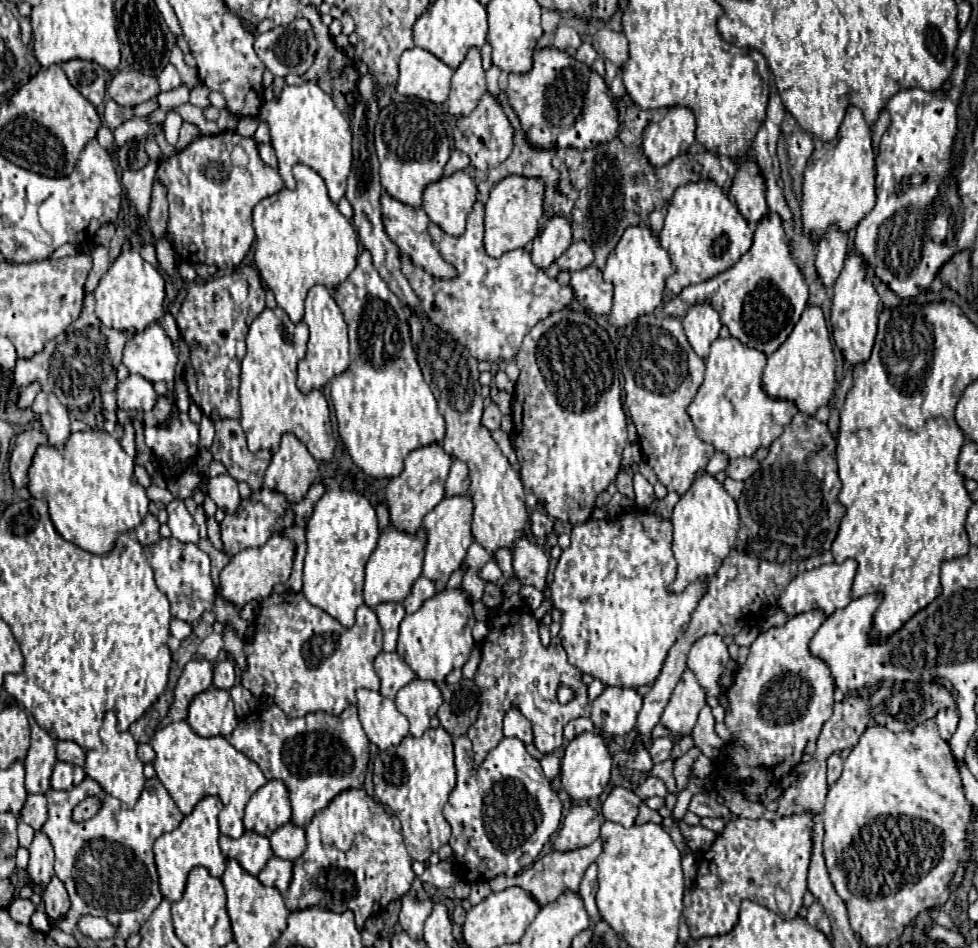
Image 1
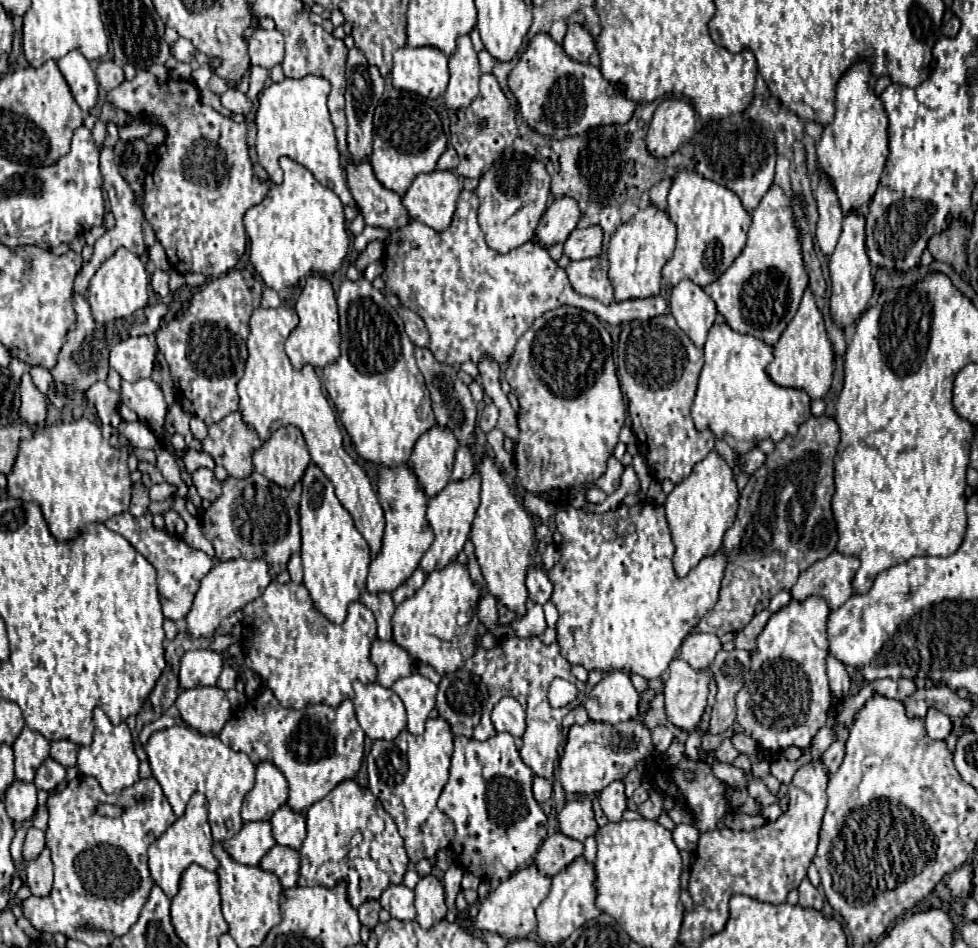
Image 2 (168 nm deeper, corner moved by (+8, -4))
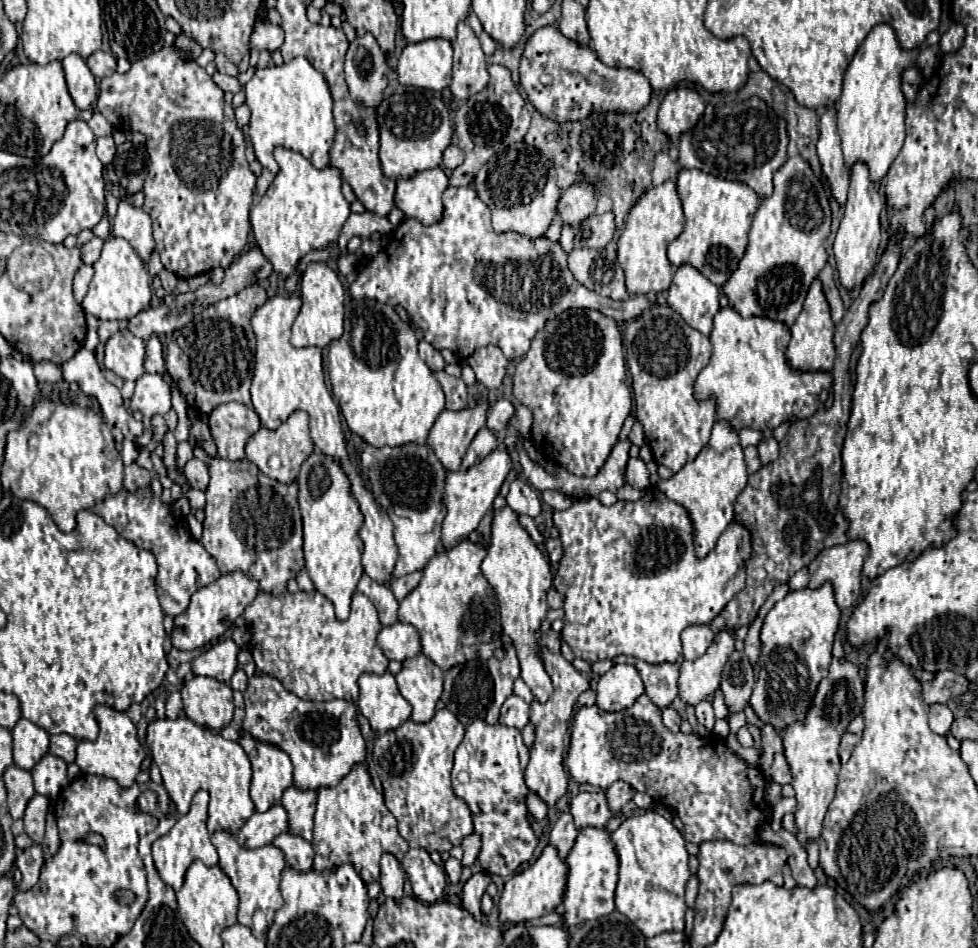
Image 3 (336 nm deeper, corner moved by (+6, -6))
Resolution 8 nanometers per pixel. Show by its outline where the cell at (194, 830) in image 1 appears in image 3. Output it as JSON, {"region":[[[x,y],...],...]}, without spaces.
{"region":[[[198,790],[194,794],[190,812],[186,816],[180,816],[178,822],[174,824],[174,828],[152,844],[152,858],[154,858],[156,870],[160,872],[160,878],[168,886],[172,886],[174,890],[180,890],[180,886],[184,882],[184,874],[186,874],[188,866],[194,860],[202,860],[206,866],[216,866],[218,864],[216,848],[210,842],[210,834],[206,830],[206,812],[208,812],[208,792],[206,790]]]}

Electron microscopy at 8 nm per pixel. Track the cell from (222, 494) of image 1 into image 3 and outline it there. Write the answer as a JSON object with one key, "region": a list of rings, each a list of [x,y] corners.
{"region":[[[198,458],[188,460],[186,466],[182,468],[182,472],[184,472],[184,476],[186,476],[186,480],[188,480],[188,484],[192,488],[206,490],[210,476],[208,476],[208,468],[206,468],[206,464],[202,460],[198,460]]]}

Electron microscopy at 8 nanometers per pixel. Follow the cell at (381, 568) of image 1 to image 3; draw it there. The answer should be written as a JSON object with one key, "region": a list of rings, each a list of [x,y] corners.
{"region":[[[362,444],[360,462],[362,462],[360,464],[362,476],[368,478],[370,482],[368,488],[374,500],[386,510],[386,514],[394,524],[394,540],[400,550],[394,568],[394,578],[422,570],[428,564],[428,560],[438,552],[442,540],[440,526],[442,520],[446,518],[446,506],[442,498],[448,474],[446,468],[442,468],[440,460],[434,456],[428,444],[402,444],[402,446],[382,446],[382,448],[376,448],[372,444]]]}

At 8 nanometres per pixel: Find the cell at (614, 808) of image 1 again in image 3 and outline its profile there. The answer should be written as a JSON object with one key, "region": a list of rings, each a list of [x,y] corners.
{"region":[[[618,780],[606,790],[606,798],[608,798],[610,810],[612,812],[620,812],[620,808],[634,798],[634,788],[630,788],[630,784]]]}

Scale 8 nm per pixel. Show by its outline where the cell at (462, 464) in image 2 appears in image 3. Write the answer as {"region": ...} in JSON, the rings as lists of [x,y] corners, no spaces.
{"region":[[[482,428],[482,430],[474,436],[472,444],[470,444],[468,450],[466,450],[466,456],[464,456],[464,460],[462,460],[462,470],[468,470],[470,466],[478,464],[478,462],[480,462],[484,456],[488,456],[496,446],[498,446],[496,434],[494,434],[490,428]]]}

